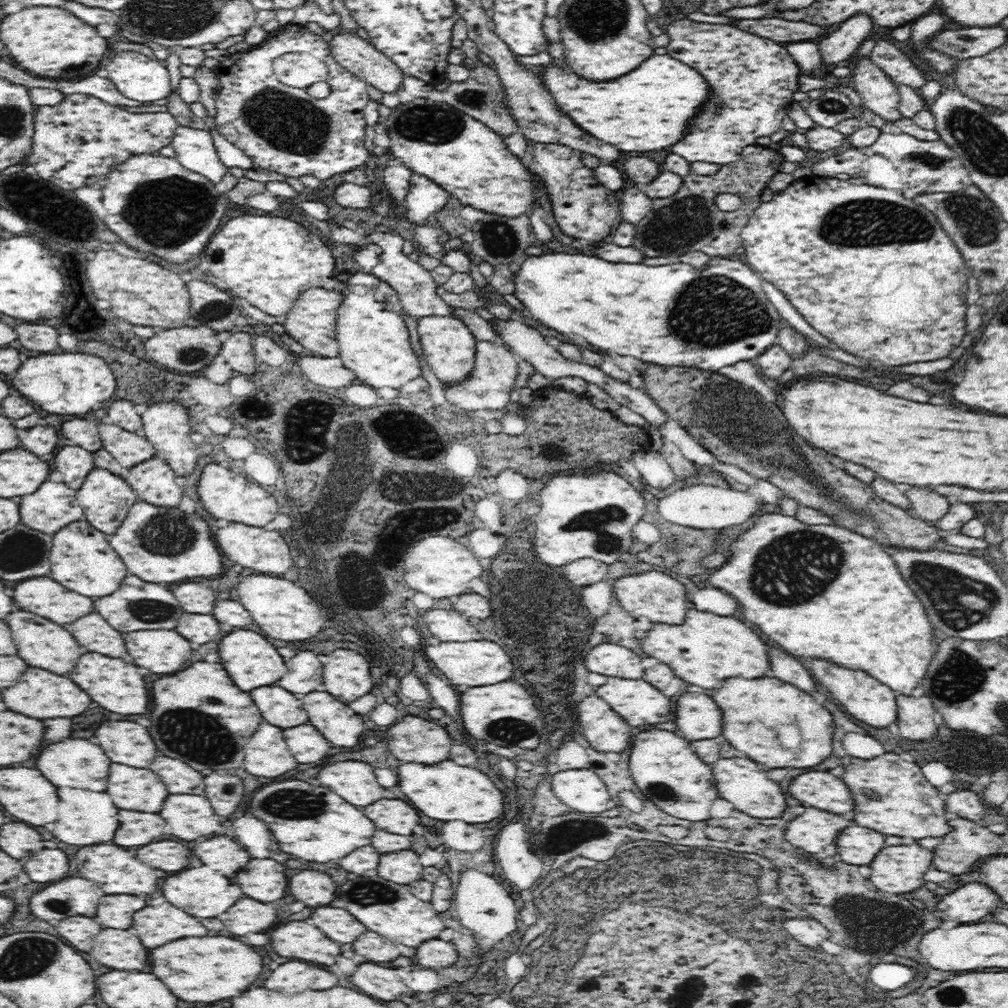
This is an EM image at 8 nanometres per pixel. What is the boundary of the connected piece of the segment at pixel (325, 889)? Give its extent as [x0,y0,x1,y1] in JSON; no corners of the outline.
[288,870,338,908]

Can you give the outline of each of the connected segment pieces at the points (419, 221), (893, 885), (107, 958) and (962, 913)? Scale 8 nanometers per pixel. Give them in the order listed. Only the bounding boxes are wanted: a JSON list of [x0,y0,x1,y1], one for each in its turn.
[[404,174,452,228],[870,846,934,894],[90,930,148,970],[936,882,1004,926]]

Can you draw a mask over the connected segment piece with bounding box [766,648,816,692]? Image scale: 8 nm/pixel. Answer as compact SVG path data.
M772 648L768 656L770 656L770 672L766 674L770 674L770 678L780 678L788 684L798 686L804 692L814 692L816 682L812 680L810 672L798 660L794 660L792 656L776 648Z

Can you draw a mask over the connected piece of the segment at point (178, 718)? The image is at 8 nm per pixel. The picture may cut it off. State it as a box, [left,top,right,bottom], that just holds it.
[150,662,264,778]

